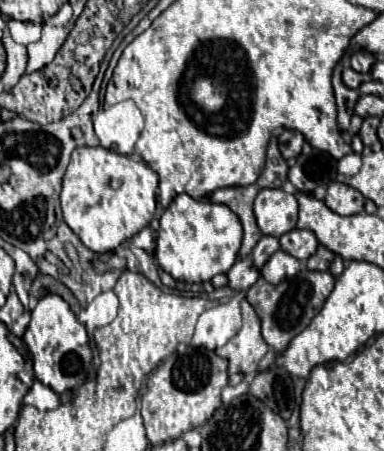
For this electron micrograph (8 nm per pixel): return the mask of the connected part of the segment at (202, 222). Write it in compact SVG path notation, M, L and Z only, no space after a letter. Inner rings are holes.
M178 194L166 212L160 218L158 240L156 240L156 262L158 266L168 272L174 280L182 282L206 282L212 280L216 274L226 274L238 258L238 250L242 244L242 224L238 216L224 204L214 204L208 199L195 200L188 194Z

